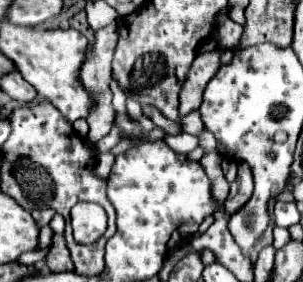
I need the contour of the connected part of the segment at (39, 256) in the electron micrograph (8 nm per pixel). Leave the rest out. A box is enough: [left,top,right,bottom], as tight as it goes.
[18,246,49,265]

